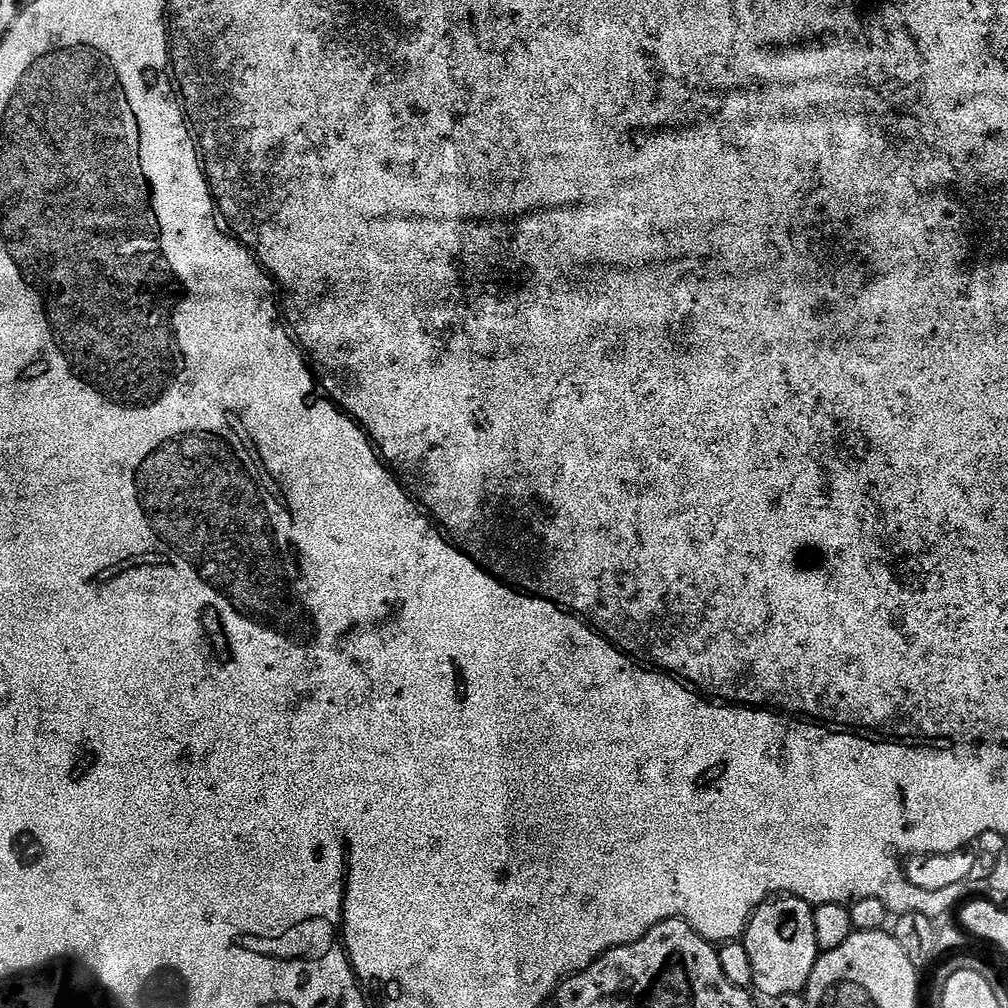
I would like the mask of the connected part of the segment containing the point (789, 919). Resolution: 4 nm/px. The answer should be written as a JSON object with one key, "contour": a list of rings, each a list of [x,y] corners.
{"contour":[[[781,895],[764,901],[750,918],[742,943],[750,954],[750,966],[754,966],[752,983],[757,993],[775,998],[807,989],[818,955],[812,910],[813,905],[796,896]]]}

